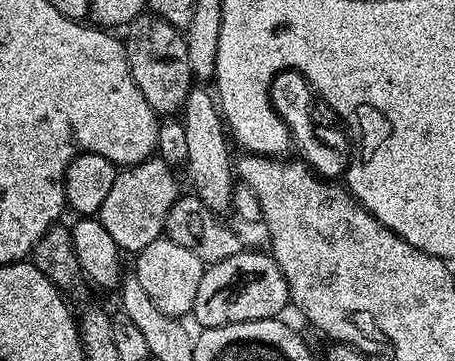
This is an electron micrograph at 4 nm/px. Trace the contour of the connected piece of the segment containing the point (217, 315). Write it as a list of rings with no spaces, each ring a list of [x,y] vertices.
[[[244,248],[237,256],[229,256],[229,260],[221,260],[204,269],[191,314],[200,322],[200,327],[224,326],[234,322],[279,318],[290,302],[291,293],[285,276],[270,253],[258,254],[255,250]]]

